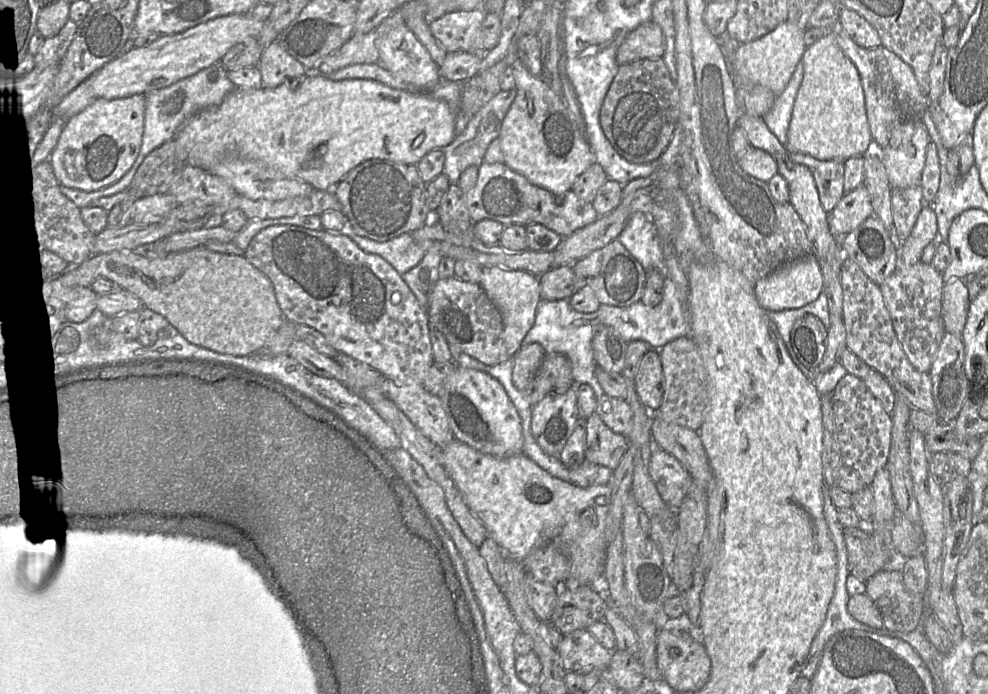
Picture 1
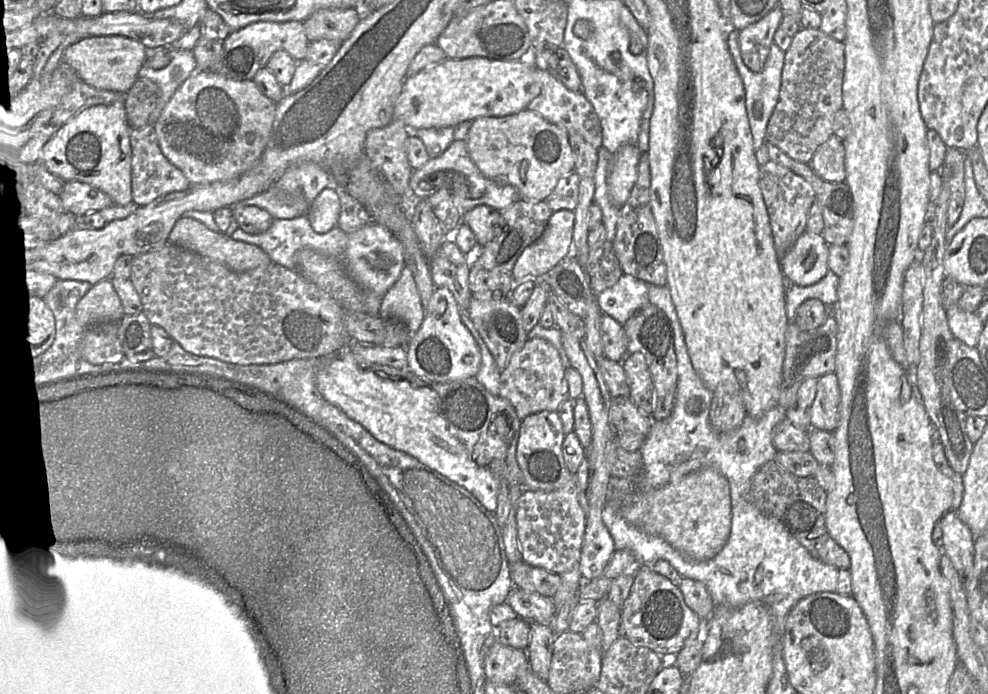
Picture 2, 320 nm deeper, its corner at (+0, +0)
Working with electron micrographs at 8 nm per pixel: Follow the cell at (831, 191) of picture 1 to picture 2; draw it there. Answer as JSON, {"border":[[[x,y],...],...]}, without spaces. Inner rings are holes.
{"border":[[[769,160],[759,167],[759,186],[769,216],[776,253],[780,259],[805,232],[808,213],[815,200],[811,184],[788,168]]]}

